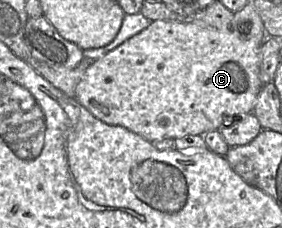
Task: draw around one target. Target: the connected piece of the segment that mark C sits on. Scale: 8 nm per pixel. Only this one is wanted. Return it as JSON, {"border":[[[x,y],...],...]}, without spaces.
{"border":[[[152,21],[144,30],[93,60],[76,86],[74,98],[102,122],[125,127],[149,142],[206,134],[220,129],[224,117],[253,113],[263,86],[259,78],[261,45],[243,40],[231,28]]]}

